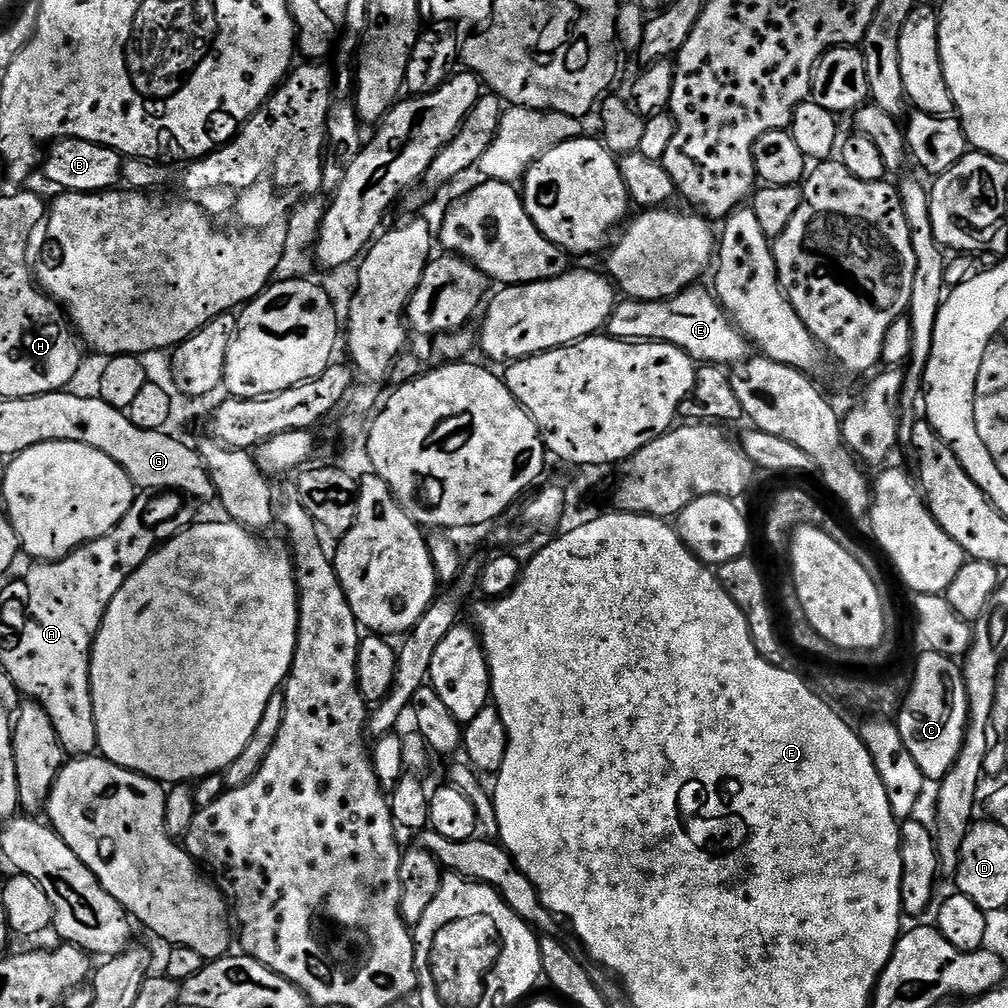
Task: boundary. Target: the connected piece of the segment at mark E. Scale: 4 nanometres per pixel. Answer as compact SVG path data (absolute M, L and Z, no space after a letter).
M700 287L687 288L665 300L621 299L608 319L607 335L616 340L678 346L700 364L735 366L749 359L748 340L729 320L715 295Z

